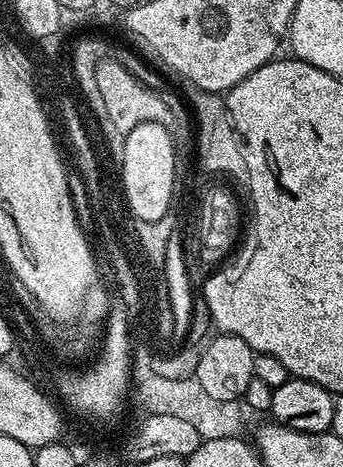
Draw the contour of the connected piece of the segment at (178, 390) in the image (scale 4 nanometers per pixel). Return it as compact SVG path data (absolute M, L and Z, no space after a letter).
M138 341L134 345L131 363L131 384L135 391L135 398L146 406L144 409L148 413L181 417L182 420L187 420L198 429L203 440L238 438L244 435L246 411L239 400L212 399L195 376L172 380L156 375L149 361L155 353L157 353L156 349L149 343Z

